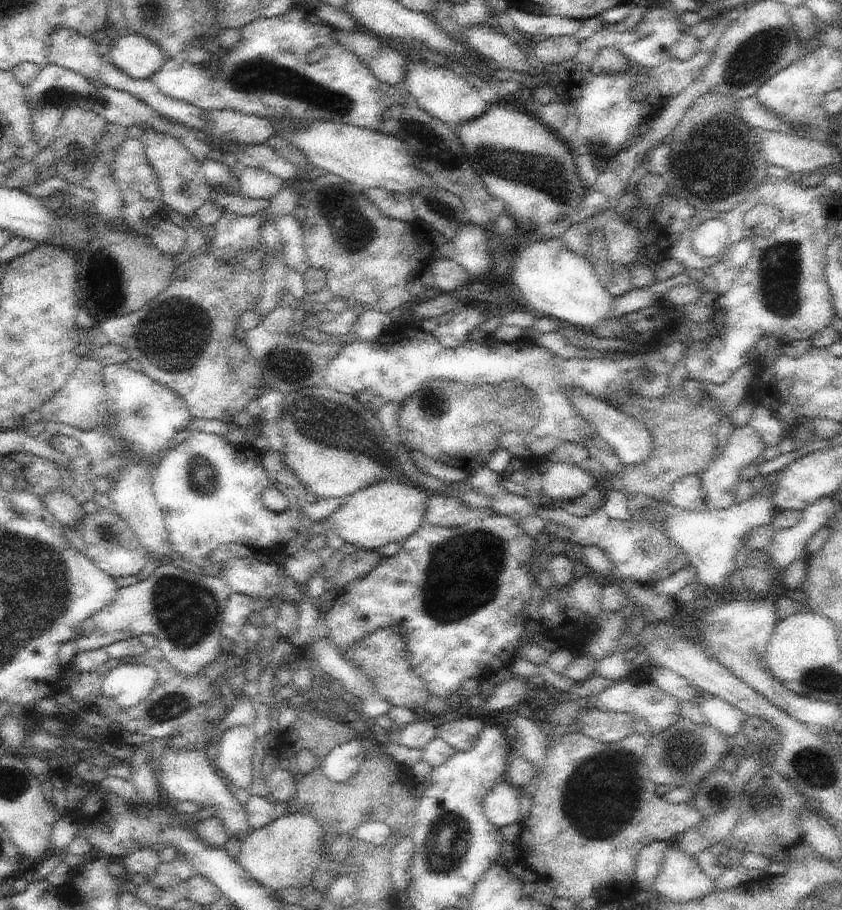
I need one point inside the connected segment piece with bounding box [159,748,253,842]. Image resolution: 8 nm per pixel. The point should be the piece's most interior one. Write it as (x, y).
(187, 775)

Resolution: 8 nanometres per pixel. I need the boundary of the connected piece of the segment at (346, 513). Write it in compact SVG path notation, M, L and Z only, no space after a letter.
M407 480L377 482L347 498L335 514L321 522L321 528L333 530L345 544L357 546L357 550L377 550L387 544L403 542L415 534L423 524L429 498L431 496L425 496L419 486L409 484Z

